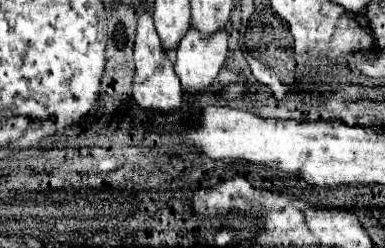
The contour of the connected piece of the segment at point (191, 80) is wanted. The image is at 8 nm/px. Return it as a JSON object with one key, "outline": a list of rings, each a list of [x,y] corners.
{"outline":[[[186,31],[182,43],[176,47],[174,71],[180,77],[182,89],[190,95],[188,101],[194,101],[198,91],[204,91],[220,73],[228,53],[226,31],[218,31],[214,39],[202,39],[200,31]]]}

